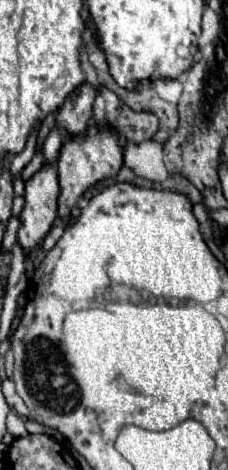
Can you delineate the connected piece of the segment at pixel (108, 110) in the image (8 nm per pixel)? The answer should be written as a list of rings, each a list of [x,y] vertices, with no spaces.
[[[101,89],[97,93],[93,105],[93,117],[99,123],[115,123],[115,127],[119,127],[119,133],[123,133],[127,141],[135,141],[135,143],[153,139],[159,127],[155,113],[133,111],[109,89]]]

